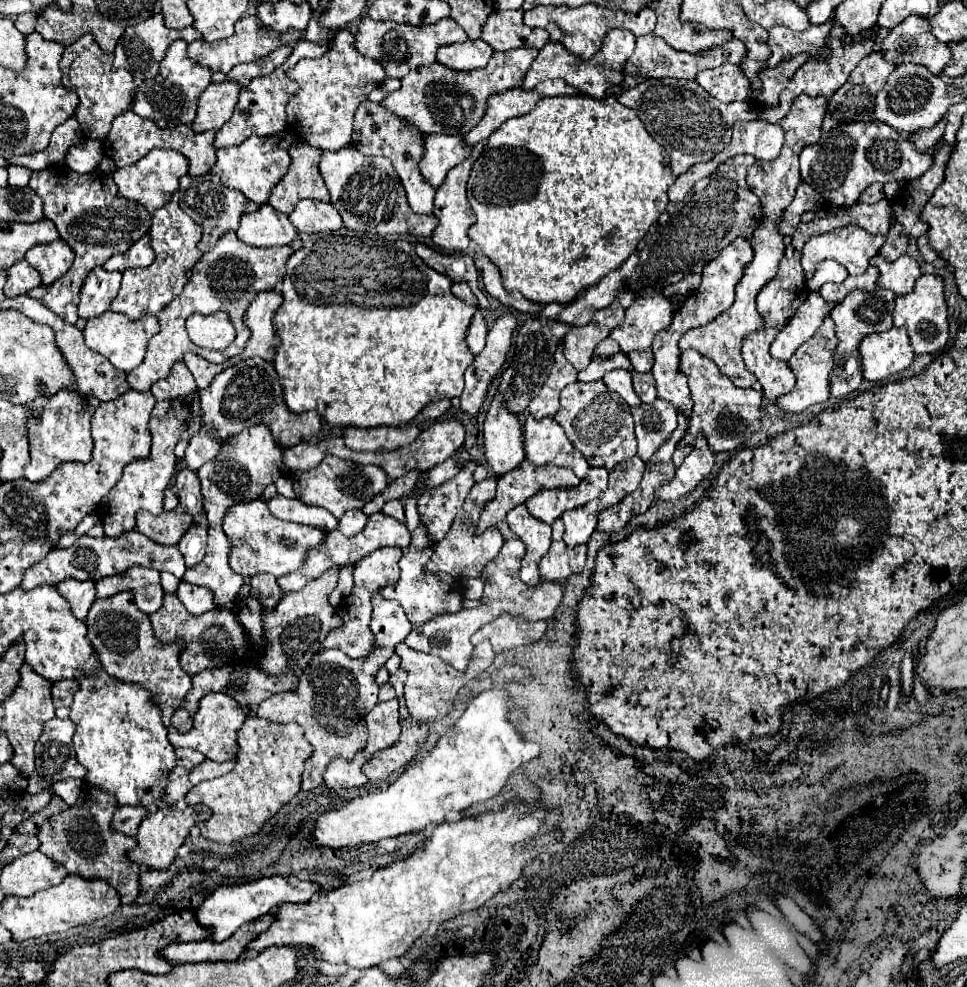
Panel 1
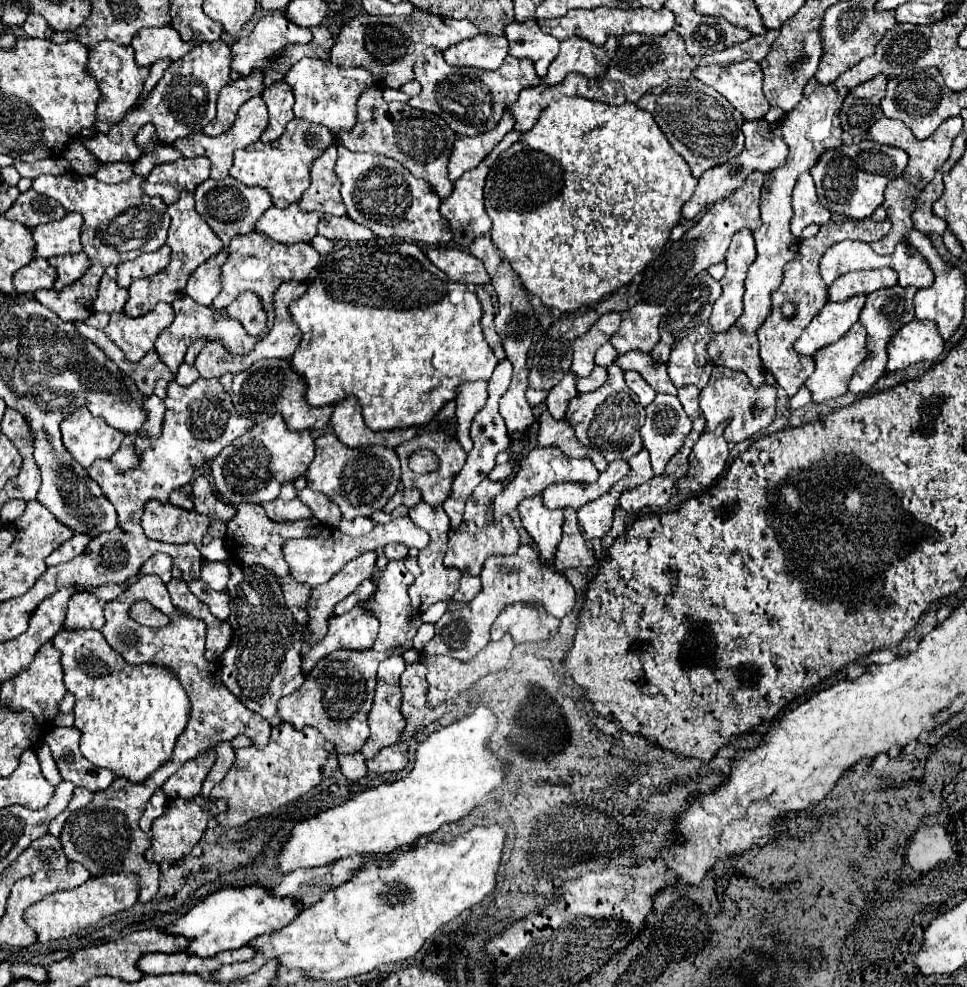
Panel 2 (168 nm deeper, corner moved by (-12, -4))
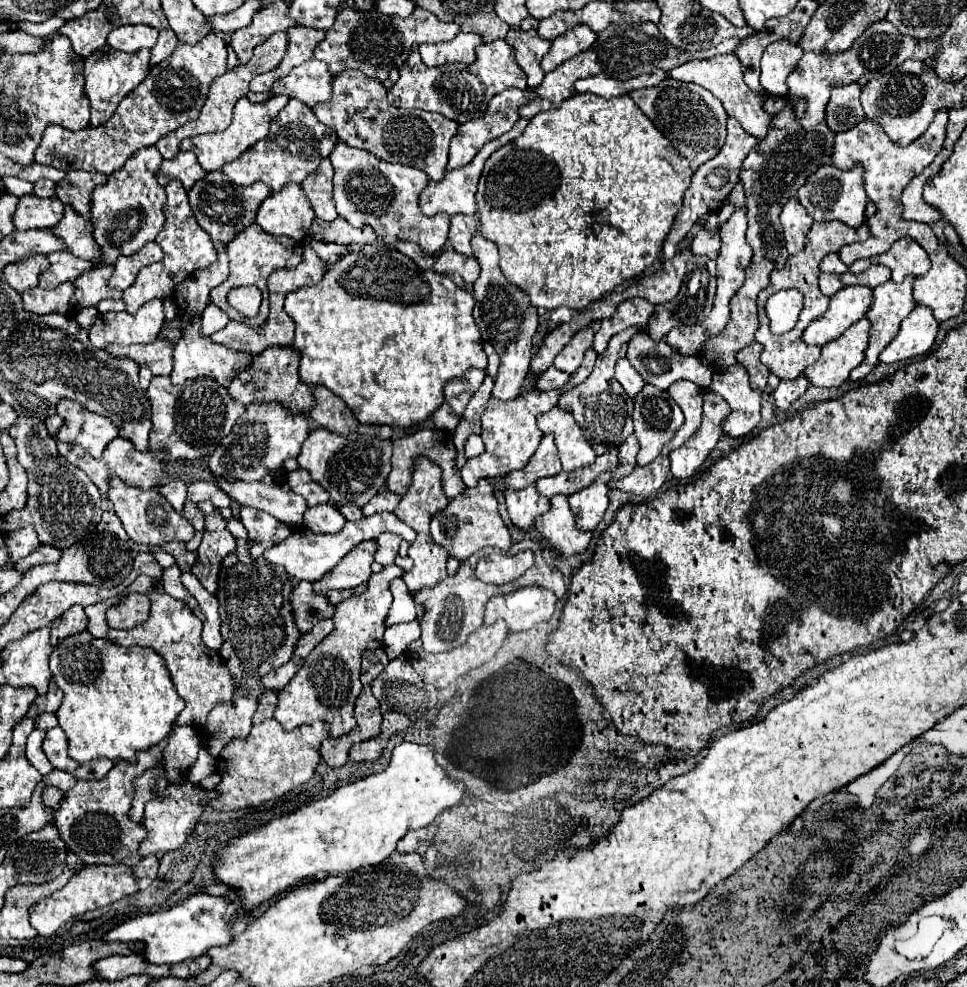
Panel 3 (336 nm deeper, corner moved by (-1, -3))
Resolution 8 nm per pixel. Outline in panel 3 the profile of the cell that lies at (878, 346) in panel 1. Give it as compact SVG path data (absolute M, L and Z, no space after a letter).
M915 306L915 310L901 322L897 338L893 338L893 342L881 352L879 360L883 364L893 364L927 354L935 342L937 330L939 322L933 318L931 310Z

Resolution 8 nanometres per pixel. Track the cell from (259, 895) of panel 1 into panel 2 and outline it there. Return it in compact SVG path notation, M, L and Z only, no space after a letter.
M224 887L212 895L208 895L204 901L200 901L196 907L192 907L184 917L176 919L168 927L164 927L170 935L182 935L190 941L186 953L196 957L212 957L226 949L240 949L250 939L272 933L280 927L284 927L292 917L296 917L300 911L300 903L294 899L278 899L272 897L264 887Z

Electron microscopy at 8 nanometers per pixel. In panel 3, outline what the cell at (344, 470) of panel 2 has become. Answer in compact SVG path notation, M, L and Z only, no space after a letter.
M317 428L303 442L297 462L311 478L331 494L333 506L355 504L363 508L387 482L391 470L391 440L377 440L369 434L333 434L325 428Z

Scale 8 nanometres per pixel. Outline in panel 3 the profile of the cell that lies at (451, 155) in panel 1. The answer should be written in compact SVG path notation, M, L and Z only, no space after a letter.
M517 88L503 90L501 94L497 94L495 98L491 98L489 108L487 108L487 112L483 114L483 118L477 118L477 120L471 120L471 122L459 126L457 134L455 134L453 140L451 140L447 170L463 168L465 164L469 164L469 162L475 158L475 154L481 150L483 144L487 144L489 140L499 138L499 136L503 136L505 132L509 132L509 130L513 128L513 124L519 120L519 112L517 112L517 110L519 110L525 102L529 102L529 100L533 100L533 98L535 98L535 94L533 94L531 90L527 92L527 90L517 90Z

